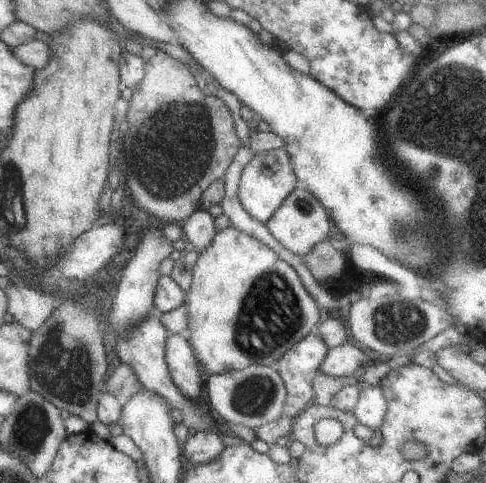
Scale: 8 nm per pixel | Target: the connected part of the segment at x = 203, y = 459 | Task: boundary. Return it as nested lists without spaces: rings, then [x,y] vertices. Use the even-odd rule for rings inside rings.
[[[198,431],[191,433],[184,446],[182,455],[192,464],[206,464],[210,460],[217,460],[218,454],[224,448],[221,435],[215,431]]]

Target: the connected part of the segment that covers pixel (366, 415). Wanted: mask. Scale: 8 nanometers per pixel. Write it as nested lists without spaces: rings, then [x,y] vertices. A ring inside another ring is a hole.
[[[361,385],[358,402],[352,410],[358,424],[368,426],[378,435],[387,410],[387,400],[380,386]]]

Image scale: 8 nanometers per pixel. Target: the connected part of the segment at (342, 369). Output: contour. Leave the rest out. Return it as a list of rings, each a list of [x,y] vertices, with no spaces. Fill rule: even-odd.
[[[349,341],[329,350],[318,370],[326,376],[353,378],[360,367],[367,367],[372,362],[366,350],[360,350]]]

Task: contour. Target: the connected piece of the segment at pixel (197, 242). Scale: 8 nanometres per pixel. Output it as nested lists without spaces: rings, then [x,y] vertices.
[[[196,210],[182,224],[183,239],[194,246],[198,252],[202,252],[216,234],[215,219],[208,210]]]

